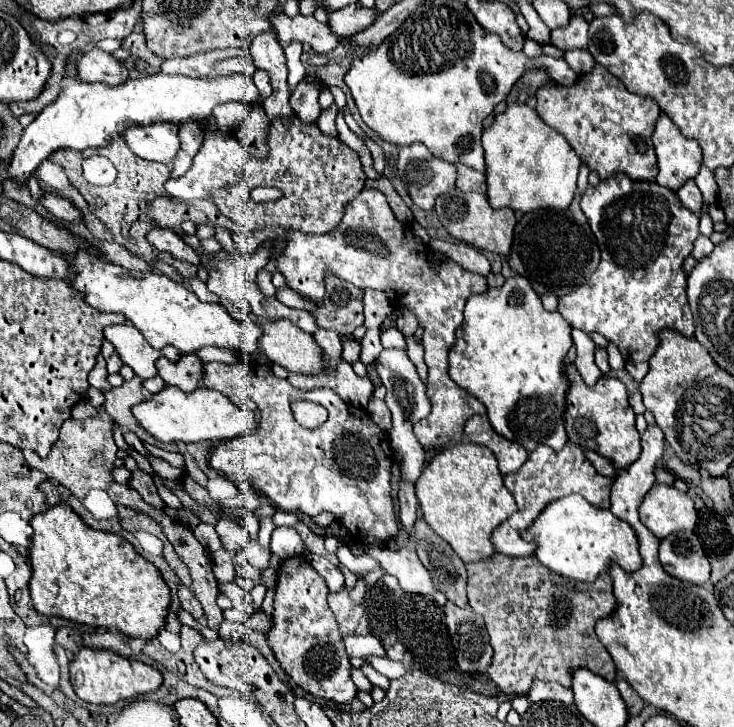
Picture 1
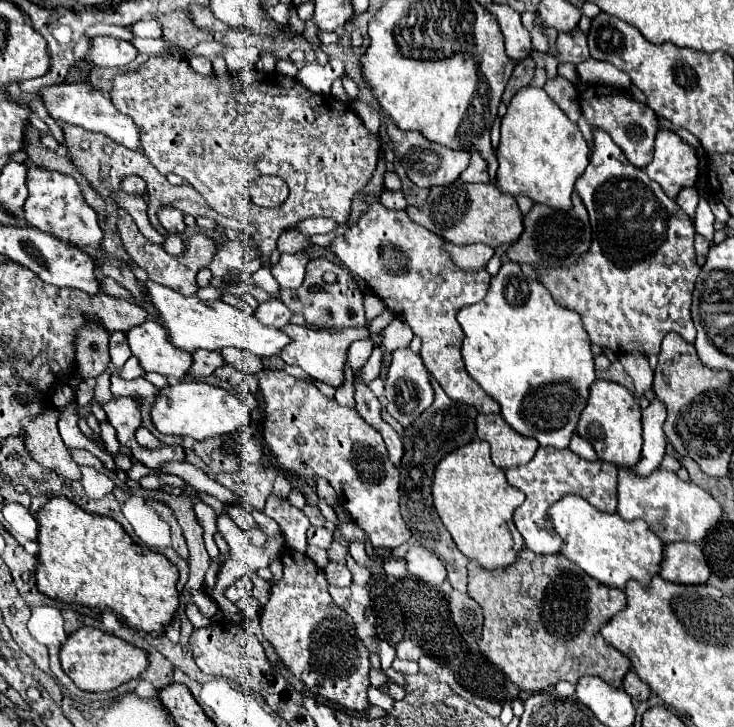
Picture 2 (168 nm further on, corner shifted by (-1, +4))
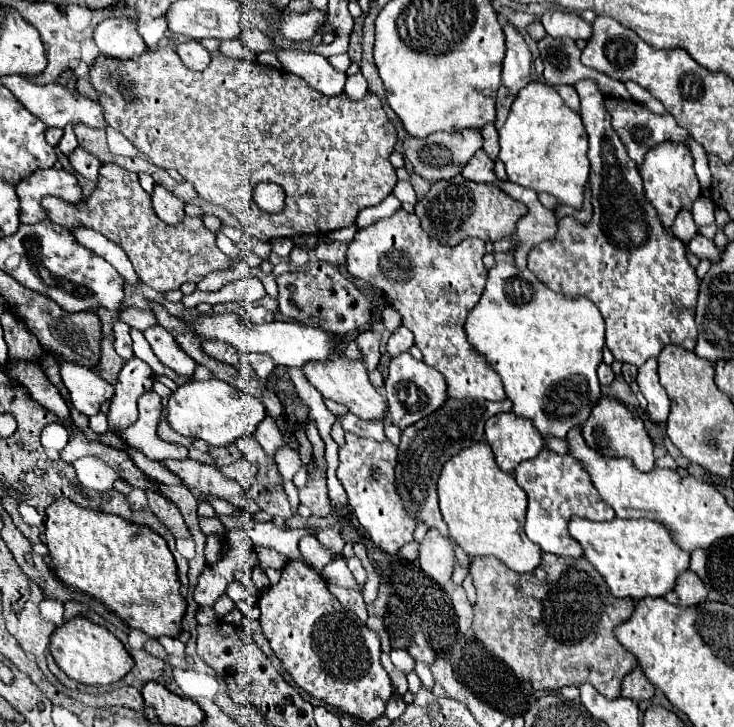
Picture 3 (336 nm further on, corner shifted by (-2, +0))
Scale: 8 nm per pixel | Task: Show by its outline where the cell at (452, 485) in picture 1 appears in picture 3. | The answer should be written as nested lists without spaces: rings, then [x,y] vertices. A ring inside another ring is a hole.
[[[478,442],[462,452],[458,452],[454,458],[446,462],[442,468],[442,474],[438,478],[438,498],[440,498],[440,510],[442,518],[448,524],[450,536],[464,548],[468,556],[494,556],[500,562],[504,562],[514,572],[530,572],[540,564],[542,550],[530,542],[524,534],[524,518],[526,518],[526,492],[516,486],[514,476],[510,472],[502,472],[496,462],[490,446],[486,442]]]

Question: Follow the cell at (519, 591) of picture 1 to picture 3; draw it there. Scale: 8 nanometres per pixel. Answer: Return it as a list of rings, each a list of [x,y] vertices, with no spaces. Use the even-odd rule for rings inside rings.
[[[544,554],[538,568],[526,574],[512,572],[496,558],[474,558],[470,574],[478,596],[474,604],[478,636],[484,638],[486,650],[504,660],[520,680],[542,690],[558,690],[568,684],[582,686],[588,682],[606,698],[620,696],[620,684],[638,666],[638,660],[618,644],[612,630],[632,616],[634,602],[632,598],[614,598],[602,576],[584,558],[572,560]]]

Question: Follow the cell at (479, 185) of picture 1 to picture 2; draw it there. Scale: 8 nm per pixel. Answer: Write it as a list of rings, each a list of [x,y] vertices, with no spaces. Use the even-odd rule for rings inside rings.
[[[477,152],[471,154],[471,162],[469,162],[467,170],[461,174],[461,180],[463,182],[473,182],[473,184],[477,184],[477,182],[487,184],[489,182],[487,162],[481,158],[481,154],[477,154]]]

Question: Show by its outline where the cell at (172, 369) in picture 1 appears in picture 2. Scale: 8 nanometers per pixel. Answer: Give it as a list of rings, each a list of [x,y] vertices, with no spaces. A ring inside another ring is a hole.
[[[195,350],[189,376],[195,378],[195,380],[201,378],[201,376],[209,376],[217,368],[221,368],[221,364],[225,364],[221,352],[217,352],[217,350]]]

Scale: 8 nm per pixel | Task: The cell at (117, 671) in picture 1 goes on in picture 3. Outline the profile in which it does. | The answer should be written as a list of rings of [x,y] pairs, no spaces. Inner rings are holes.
[[[76,616],[70,622],[62,624],[58,630],[54,630],[50,638],[50,654],[54,656],[60,670],[66,672],[68,678],[88,686],[114,684],[122,680],[134,668],[134,660],[126,652],[122,642],[106,628],[92,624],[90,620],[82,616]]]

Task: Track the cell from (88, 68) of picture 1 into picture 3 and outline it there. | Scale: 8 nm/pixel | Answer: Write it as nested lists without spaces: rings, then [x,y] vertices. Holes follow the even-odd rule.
[[[108,18],[94,32],[100,54],[116,60],[134,60],[146,52],[146,44],[128,18]]]

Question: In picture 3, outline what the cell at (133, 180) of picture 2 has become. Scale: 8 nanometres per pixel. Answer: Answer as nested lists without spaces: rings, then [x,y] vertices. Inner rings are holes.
[[[114,164],[100,168],[98,188],[88,202],[82,202],[82,206],[70,206],[68,202],[62,202],[54,196],[44,198],[42,206],[48,212],[50,222],[56,222],[64,228],[84,224],[116,242],[130,258],[138,278],[162,294],[180,290],[180,286],[186,282],[198,284],[208,272],[224,270],[232,264],[232,260],[216,246],[216,234],[202,224],[202,218],[186,216],[178,226],[164,224],[154,214],[150,196],[142,190],[136,174]]]

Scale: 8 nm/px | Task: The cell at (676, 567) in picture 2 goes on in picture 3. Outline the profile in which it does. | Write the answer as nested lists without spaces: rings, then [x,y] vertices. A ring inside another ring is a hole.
[[[690,568],[684,570],[676,578],[676,582],[678,584],[664,596],[668,602],[674,602],[678,606],[692,606],[692,604],[706,600],[708,588],[706,588],[704,580],[698,574],[694,574]]]

